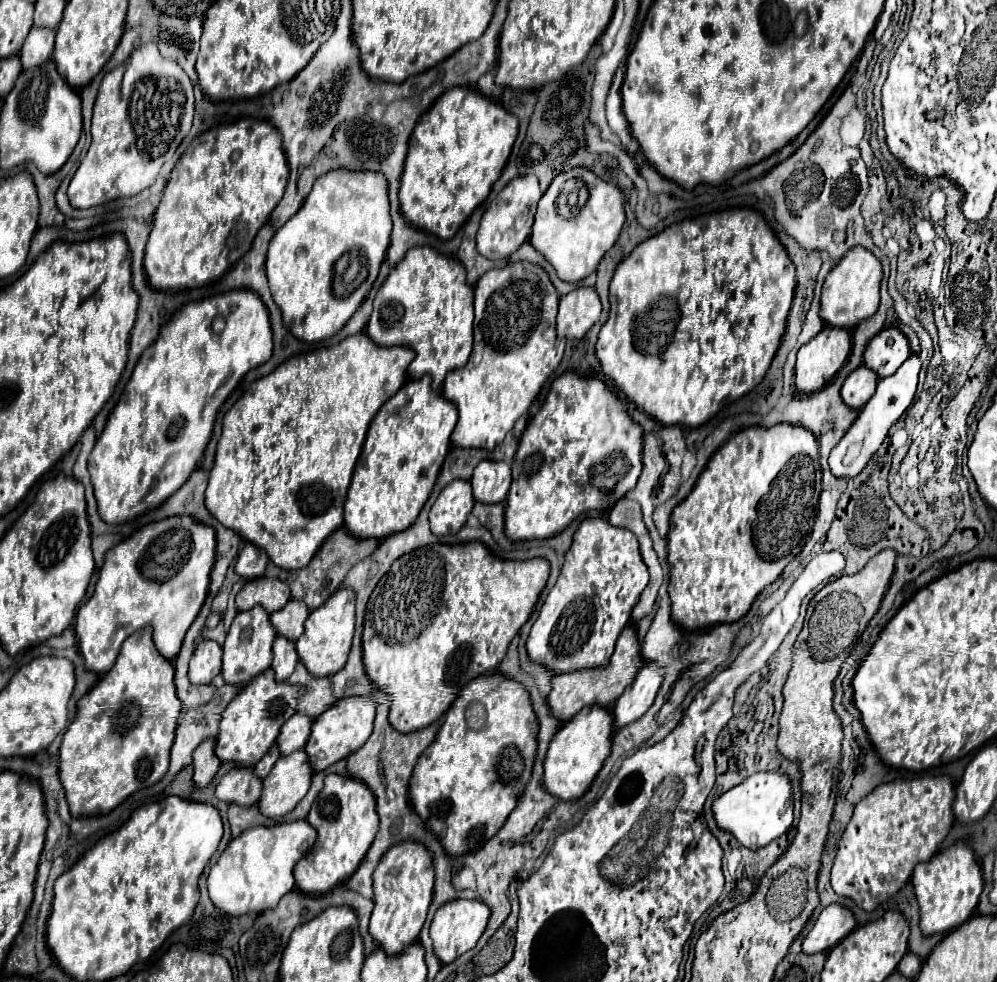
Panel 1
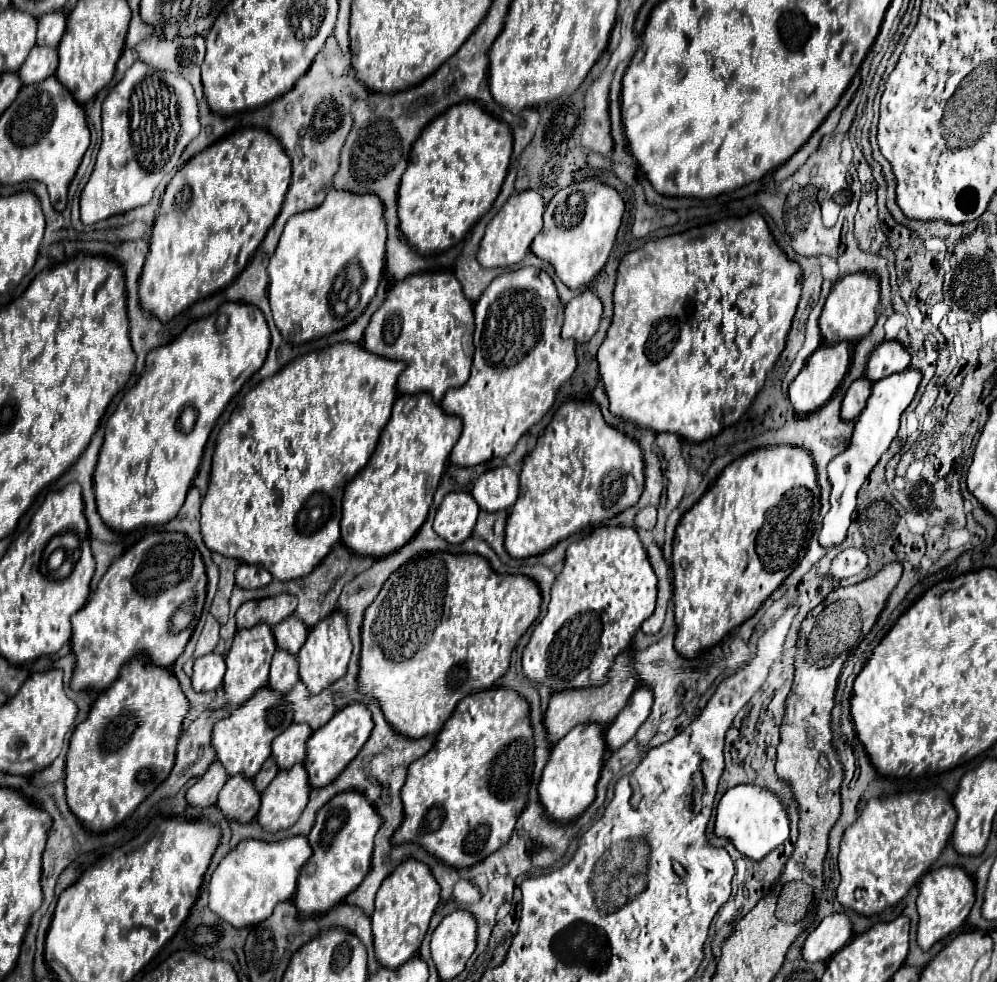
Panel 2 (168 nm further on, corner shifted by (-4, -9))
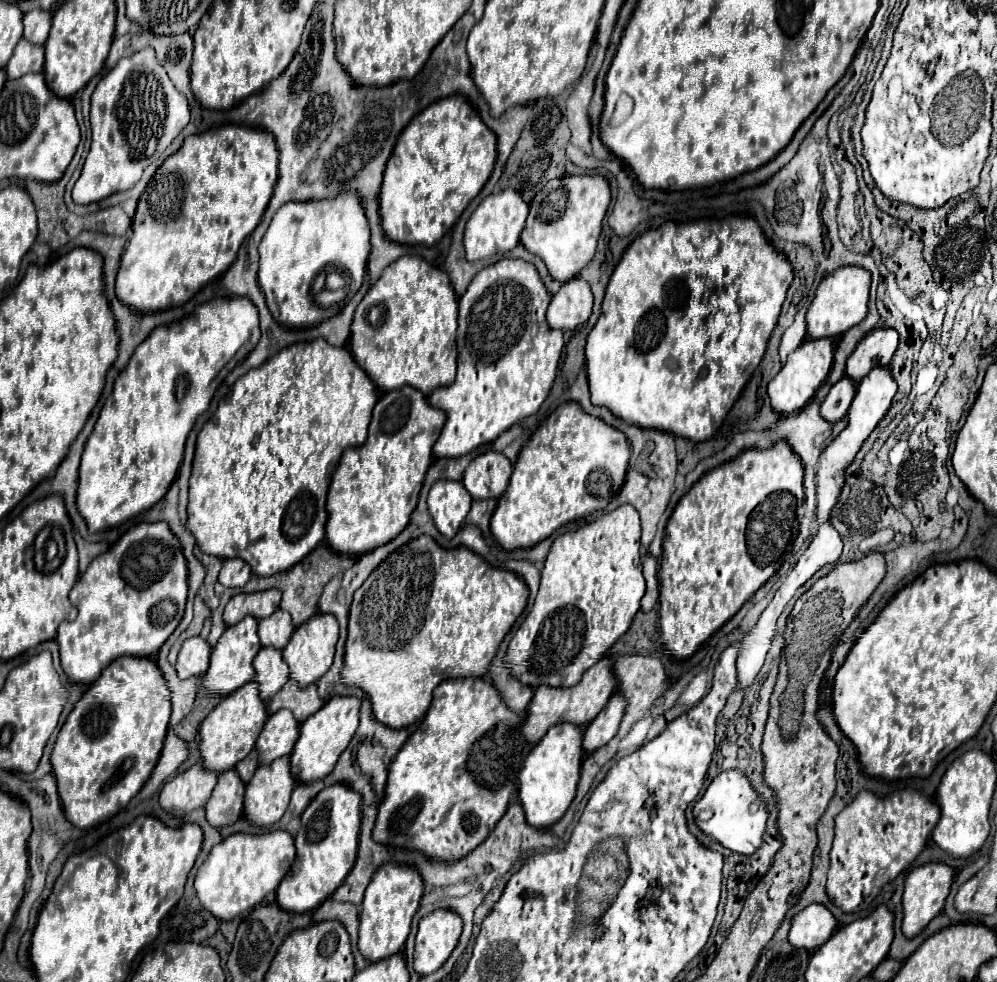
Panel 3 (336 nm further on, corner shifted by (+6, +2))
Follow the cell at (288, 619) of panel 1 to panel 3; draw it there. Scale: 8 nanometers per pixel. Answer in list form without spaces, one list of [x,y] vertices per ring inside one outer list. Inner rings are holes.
[[[276,610],[272,616],[262,618],[258,622],[258,636],[262,646],[274,646],[274,648],[284,648],[294,632],[292,616],[284,610]]]

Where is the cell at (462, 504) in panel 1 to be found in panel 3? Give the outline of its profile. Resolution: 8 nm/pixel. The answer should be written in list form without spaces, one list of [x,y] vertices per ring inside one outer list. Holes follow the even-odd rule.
[[[438,480],[432,486],[428,496],[428,510],[436,528],[446,538],[452,538],[460,530],[470,510],[470,502],[472,498],[468,496],[468,490],[462,482]]]

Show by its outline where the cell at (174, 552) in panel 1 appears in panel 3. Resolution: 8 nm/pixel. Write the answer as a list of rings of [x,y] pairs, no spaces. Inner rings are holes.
[[[164,520],[134,526],[108,552],[96,556],[70,590],[70,602],[78,608],[78,618],[58,626],[56,642],[60,646],[62,670],[76,684],[92,684],[118,656],[156,656],[160,646],[168,640],[184,616],[186,594],[188,564],[176,534]]]

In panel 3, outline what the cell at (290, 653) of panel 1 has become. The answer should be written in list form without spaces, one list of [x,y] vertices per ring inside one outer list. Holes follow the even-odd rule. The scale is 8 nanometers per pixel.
[[[264,646],[258,652],[254,660],[254,670],[256,670],[254,680],[260,686],[262,700],[268,700],[272,694],[276,694],[288,680],[288,666],[282,658],[282,652],[272,646]]]

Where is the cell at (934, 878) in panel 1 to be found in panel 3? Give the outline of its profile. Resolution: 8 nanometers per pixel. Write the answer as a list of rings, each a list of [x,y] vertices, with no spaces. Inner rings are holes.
[[[930,862],[924,866],[914,868],[908,878],[906,878],[906,888],[904,888],[904,896],[902,896],[902,906],[904,906],[904,920],[902,920],[902,932],[908,938],[914,938],[916,934],[920,934],[928,922],[938,916],[944,908],[946,896],[950,894],[950,886],[954,882],[954,868],[942,864],[942,862]]]

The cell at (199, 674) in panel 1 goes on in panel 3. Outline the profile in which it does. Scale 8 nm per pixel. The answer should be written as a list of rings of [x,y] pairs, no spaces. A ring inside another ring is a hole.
[[[196,636],[196,638],[184,640],[182,650],[178,654],[178,662],[176,662],[178,676],[180,678],[204,676],[210,666],[210,654],[212,654],[212,648],[204,638]]]

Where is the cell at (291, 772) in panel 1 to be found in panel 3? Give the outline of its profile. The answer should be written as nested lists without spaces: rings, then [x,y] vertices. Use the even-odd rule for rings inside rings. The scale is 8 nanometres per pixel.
[[[282,756],[278,760],[274,760],[272,764],[262,764],[252,780],[246,784],[246,802],[244,802],[244,816],[258,824],[258,826],[272,826],[274,822],[278,822],[288,804],[290,804],[290,794],[296,786],[296,780],[292,778],[292,772],[290,772],[290,758],[288,756]]]

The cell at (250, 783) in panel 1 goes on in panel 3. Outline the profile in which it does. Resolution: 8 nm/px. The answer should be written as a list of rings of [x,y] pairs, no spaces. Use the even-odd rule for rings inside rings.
[[[234,770],[218,774],[218,784],[206,802],[206,820],[216,828],[234,824],[244,810],[244,790],[246,786]]]

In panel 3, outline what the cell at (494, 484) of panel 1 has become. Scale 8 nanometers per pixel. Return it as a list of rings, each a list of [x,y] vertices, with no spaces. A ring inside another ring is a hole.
[[[484,452],[468,464],[462,484],[470,492],[472,500],[500,498],[506,492],[510,474],[512,464],[504,454]]]

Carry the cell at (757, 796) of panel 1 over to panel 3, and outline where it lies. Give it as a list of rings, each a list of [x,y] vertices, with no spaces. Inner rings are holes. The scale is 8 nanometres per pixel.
[[[740,770],[720,772],[704,792],[704,796],[694,806],[694,818],[698,828],[718,840],[732,852],[750,856],[762,846],[762,836],[768,822],[768,812],[760,804],[760,796],[754,792],[752,784]]]

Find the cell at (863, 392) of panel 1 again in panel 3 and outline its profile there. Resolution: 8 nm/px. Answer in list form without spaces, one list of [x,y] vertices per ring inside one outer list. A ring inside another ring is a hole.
[[[844,376],[840,382],[836,382],[836,384],[830,388],[826,400],[822,402],[822,408],[820,408],[822,418],[828,420],[828,422],[838,422],[838,420],[842,420],[842,418],[846,416],[848,408],[850,408],[850,402],[852,402],[854,394],[856,394],[856,384],[854,384],[854,380],[848,378],[848,376]]]

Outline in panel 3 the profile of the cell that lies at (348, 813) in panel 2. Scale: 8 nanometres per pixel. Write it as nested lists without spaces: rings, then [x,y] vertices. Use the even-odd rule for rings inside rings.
[[[334,784],[324,788],[300,816],[300,830],[294,838],[296,860],[280,888],[276,890],[276,902],[288,912],[310,912],[318,908],[332,892],[344,882],[356,862],[358,836],[360,836],[360,802],[362,796],[346,784]]]

